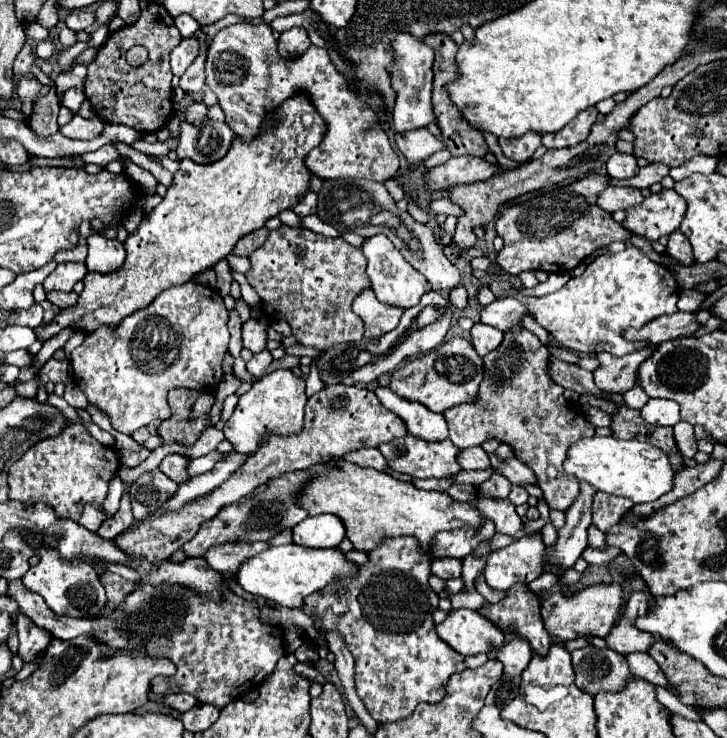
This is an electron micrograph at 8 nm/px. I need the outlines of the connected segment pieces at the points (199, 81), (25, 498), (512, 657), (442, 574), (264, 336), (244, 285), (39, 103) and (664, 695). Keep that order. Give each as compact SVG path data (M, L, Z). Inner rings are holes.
M200 41L200 49L202 49L202 55L198 55L198 59L180 77L180 87L188 95L204 91L204 79L206 79L206 75L204 75L204 61L206 61L206 49L208 49L206 41Z
M68 423L60 435L38 441L16 463L12 463L12 467L8 469L8 487L10 487L8 497L12 501L20 501L20 503L28 503L28 505L30 503L46 503L54 509L56 517L78 521L78 517L82 515L82 505L86 505L88 501L96 501L98 505L102 505L102 501L106 499L106 493L108 493L108 479L118 469L120 469L120 457L118 457L116 449L104 447L102 443L98 443L84 429L82 423Z
M520 637L512 639L512 641L504 643L502 647L498 647L496 659L502 661L506 675L520 675L532 659L530 643L526 639L520 639Z
M434 559L432 561L432 573L440 579L458 579L462 571L462 561L454 559Z
M246 321L242 325L242 343L244 343L244 349L252 351L254 355L260 353L262 349L266 349L266 341L268 341L268 323L264 321Z
M232 271L232 276L240 284L241 295L244 301L250 305L260 305L261 299L256 291L254 291L254 288L248 283L245 274Z
M50 89L44 97L34 101L34 113L32 113L28 125L36 135L48 137L58 131L56 117L58 117L58 101L56 101L54 89Z
M656 687L656 689L658 689L658 691L656 691L658 701L660 701L668 711L674 711L674 713L686 717L686 719L700 719L700 715L698 715L694 709L682 705L682 703L680 703L680 701L678 701L666 687Z

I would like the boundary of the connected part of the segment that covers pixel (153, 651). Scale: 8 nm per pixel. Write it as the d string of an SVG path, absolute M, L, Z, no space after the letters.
M20 579L10 583L10 597L16 599L20 611L32 619L34 625L50 631L56 639L70 641L80 635L90 635L100 645L106 645L106 657L116 651L134 657L168 657L178 667L176 675L154 677L150 689L156 695L190 693L196 701L212 703L218 709L240 699L246 691L258 689L266 675L274 671L278 659L284 657L282 629L262 623L258 603L246 601L230 589L222 591L220 603L212 603L182 585L138 583L118 609L96 619L72 619L50 613L42 597L30 593Z

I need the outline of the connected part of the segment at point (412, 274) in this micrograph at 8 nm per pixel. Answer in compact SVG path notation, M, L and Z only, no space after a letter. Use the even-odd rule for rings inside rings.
M374 235L374 237L366 239L362 245L362 253L368 259L366 273L372 281L372 291L376 293L376 299L380 303L402 307L402 309L410 309L410 307L418 305L420 297L428 291L428 281L398 253L398 249L394 249L394 245L388 237Z

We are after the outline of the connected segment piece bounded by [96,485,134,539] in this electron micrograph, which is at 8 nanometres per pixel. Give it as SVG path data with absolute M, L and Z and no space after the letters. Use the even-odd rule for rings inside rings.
M125 485L125 490L121 499L120 507L117 513L106 520L96 532L104 539L114 539L124 529L128 528L134 521L131 499L129 495L129 487Z

